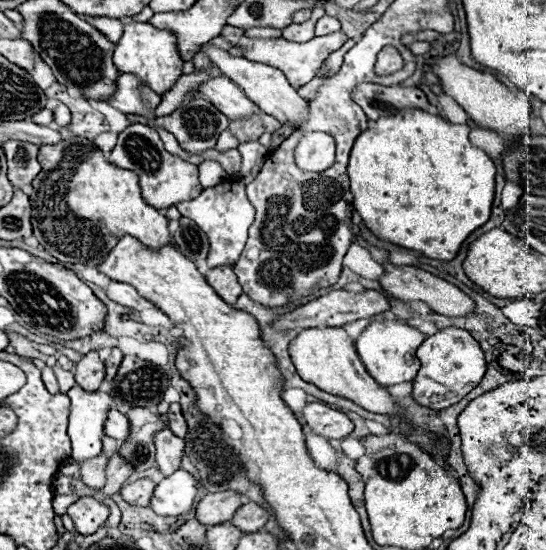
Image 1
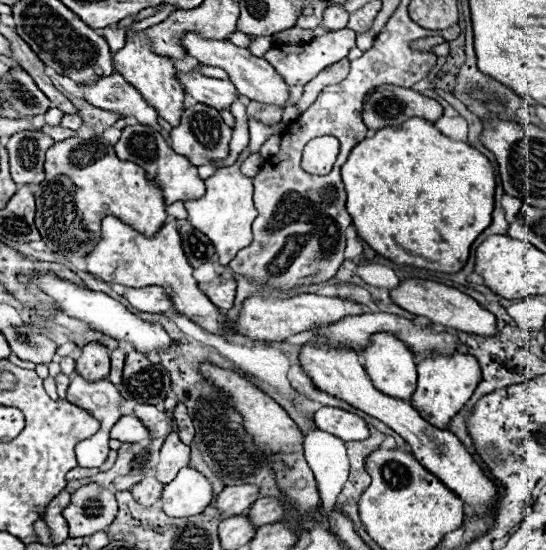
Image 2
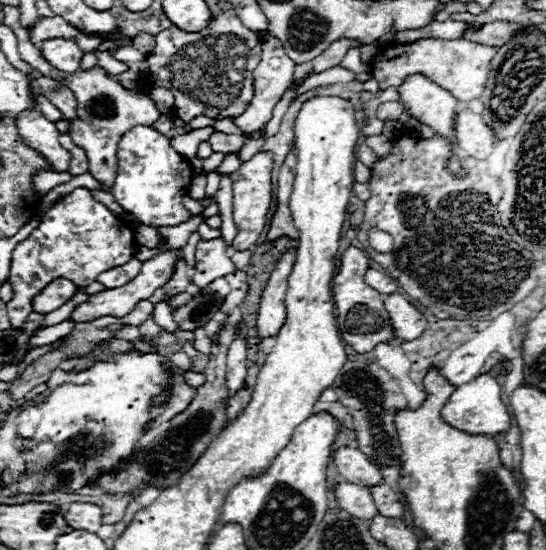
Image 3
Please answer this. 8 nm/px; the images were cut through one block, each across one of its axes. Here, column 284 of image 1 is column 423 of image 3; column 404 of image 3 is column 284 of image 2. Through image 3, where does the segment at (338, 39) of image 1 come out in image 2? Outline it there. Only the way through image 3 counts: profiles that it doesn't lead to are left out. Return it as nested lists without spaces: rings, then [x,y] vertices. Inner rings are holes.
[[[342,28],[338,32],[328,32],[320,38],[314,38],[312,42],[308,44],[274,44],[266,54],[264,58],[276,68],[276,72],[286,80],[288,86],[294,86],[294,84],[308,84],[322,68],[342,60],[348,56],[348,50],[356,46],[356,32],[352,32],[350,28]]]

